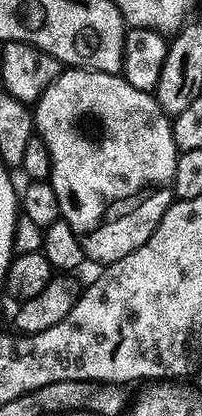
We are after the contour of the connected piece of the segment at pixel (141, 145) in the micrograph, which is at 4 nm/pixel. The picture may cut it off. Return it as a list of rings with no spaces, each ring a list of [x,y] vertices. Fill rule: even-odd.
[[[66,67],[57,75],[55,82],[51,82],[51,86],[47,86],[47,90],[35,102],[35,132],[36,135],[43,138],[47,150],[51,154],[51,162],[53,163],[51,183],[55,198],[58,199],[60,219],[68,222],[71,230],[75,230],[86,257],[90,261],[101,260],[102,265],[107,265],[115,260],[122,260],[127,254],[131,254],[136,248],[143,246],[143,242],[147,242],[147,238],[155,230],[155,226],[161,221],[170,204],[174,203],[173,179],[179,155],[170,117],[157,105],[156,95],[153,92],[144,92],[131,86],[121,74],[92,72],[89,68]]]

